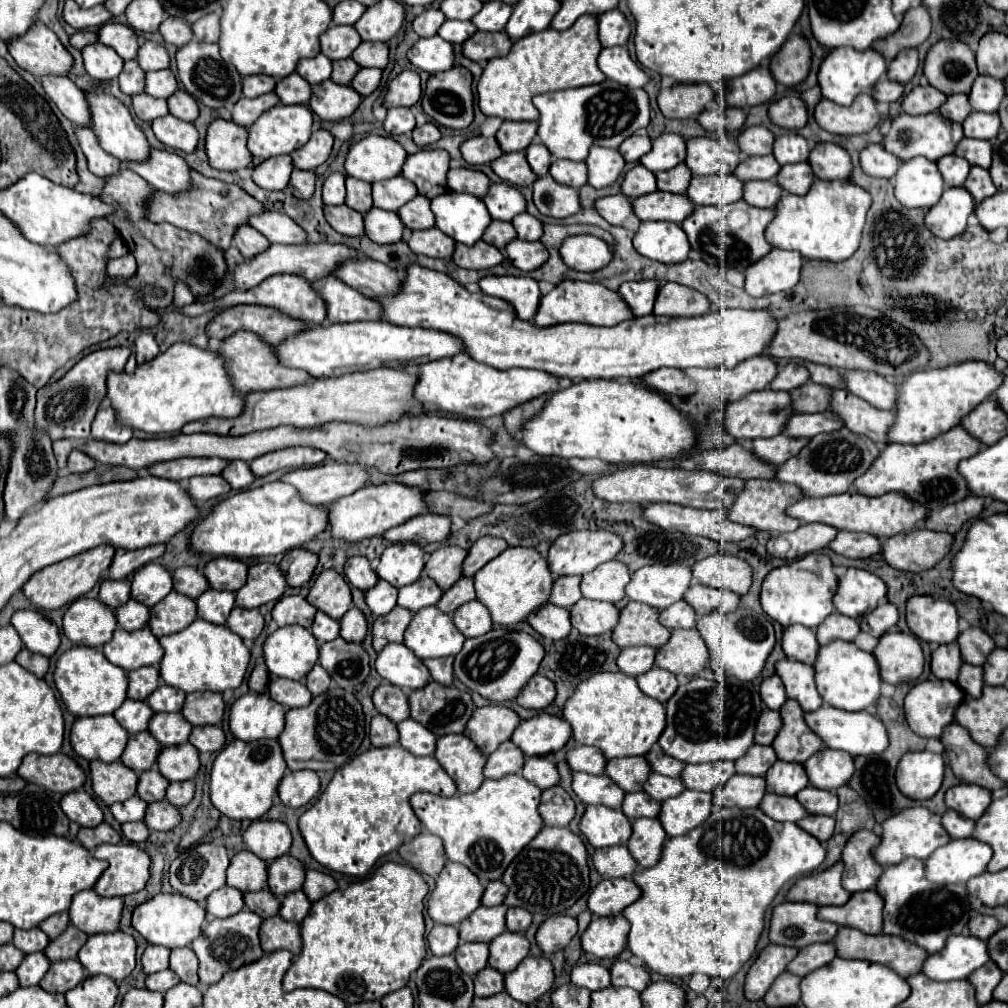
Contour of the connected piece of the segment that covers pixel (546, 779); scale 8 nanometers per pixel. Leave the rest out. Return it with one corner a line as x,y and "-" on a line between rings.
528,757
522,767
522,777
528,779
530,783
538,785
542,791
558,785
558,781
560,781
556,765
552,761
548,761
546,757

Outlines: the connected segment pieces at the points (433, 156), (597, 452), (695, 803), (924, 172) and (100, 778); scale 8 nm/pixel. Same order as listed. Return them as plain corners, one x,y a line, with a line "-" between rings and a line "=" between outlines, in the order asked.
422,149
414,155
408,155
404,167
402,167
402,177
410,179
416,187
418,187
418,193
428,197
428,199
434,199
436,195
442,195
448,191
448,185
446,185
446,173
450,169
450,155
448,151
444,149
=
580,381
552,393
544,409
526,421
518,433
524,447
538,455
598,457
606,463
652,463
674,459
696,441
690,421
680,415
662,395
634,383
=
686,789
678,797
666,799
660,811
660,823
668,837
686,835
712,813
712,793
=
910,159
902,163
894,177
894,195
906,207
930,209
944,191
944,179
930,159
=
92,761
90,775
92,775
94,793
106,805
112,805
116,801
126,801
136,795
138,775
132,769
124,767
122,761
114,761
114,763

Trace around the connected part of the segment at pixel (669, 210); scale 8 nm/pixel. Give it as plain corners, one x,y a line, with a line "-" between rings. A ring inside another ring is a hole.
654,191
634,199
634,213
640,221
674,221
682,223
694,211
686,195

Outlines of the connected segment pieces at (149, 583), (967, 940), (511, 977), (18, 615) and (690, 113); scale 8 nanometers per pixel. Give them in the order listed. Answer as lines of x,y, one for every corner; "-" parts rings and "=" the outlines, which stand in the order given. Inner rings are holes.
148,563
148,565
144,565
142,569
138,569
134,573
130,597
144,603
144,605
148,605
148,607
154,607
170,591
174,591
172,575
162,565
=
952,935
942,951
928,955
922,973
936,981
968,979
968,975
988,963
988,943
972,935
=
526,957
516,971
504,975
506,993
520,1003
534,1003
554,989
554,967
546,957
=
16,611
12,615
12,625
18,631
26,649
42,653
46,657
54,655
60,647
60,629
54,621
38,611
=
678,83
670,89
660,91
658,107
664,113
664,117
688,119
698,117
714,101
714,97
716,95
708,83
696,83
696,85

